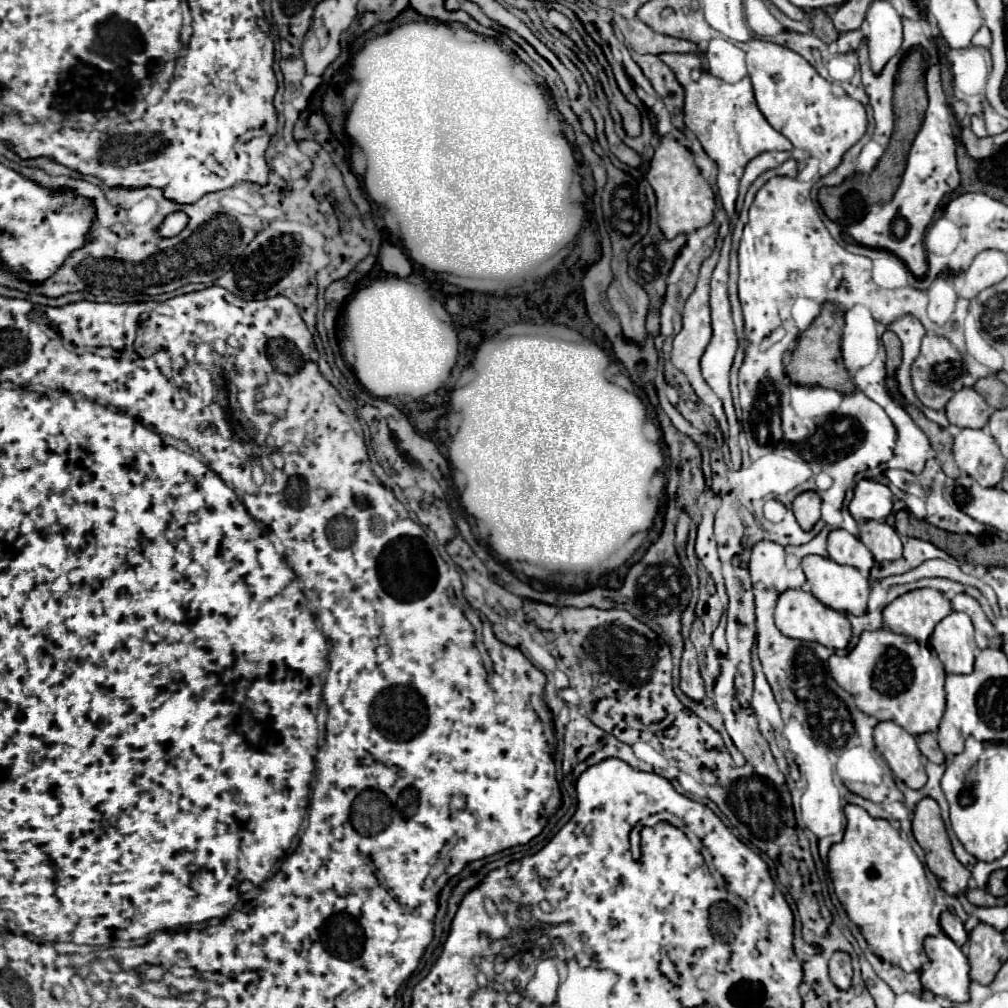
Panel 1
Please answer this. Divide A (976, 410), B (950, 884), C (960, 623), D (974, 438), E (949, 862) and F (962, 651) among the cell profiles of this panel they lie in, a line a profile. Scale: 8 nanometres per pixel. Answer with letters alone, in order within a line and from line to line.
A
B E
C F
D

